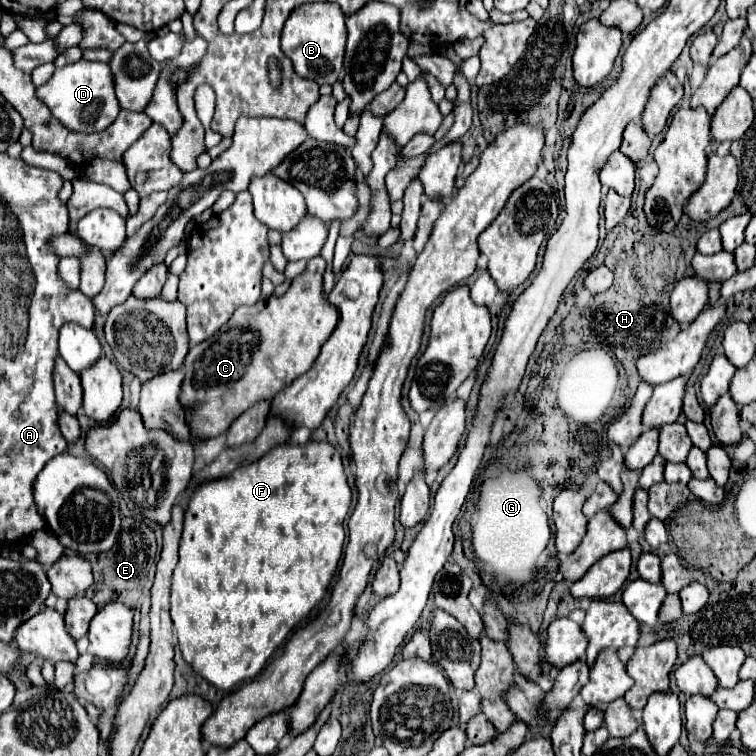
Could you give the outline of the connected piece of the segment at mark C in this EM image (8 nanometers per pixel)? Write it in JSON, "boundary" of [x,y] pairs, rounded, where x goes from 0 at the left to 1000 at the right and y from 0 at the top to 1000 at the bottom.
{"boundary":[[[427,340],[411,343],[406,348],[403,361],[388,369],[377,390],[372,393],[358,390],[356,396],[345,396],[337,403],[316,406],[300,425],[300,430],[290,435],[290,440],[250,462],[242,480],[245,504],[237,530],[242,530],[242,536],[247,538],[247,554],[253,557],[250,565],[258,575],[276,581],[298,573],[303,562],[335,533],[345,528],[361,528],[377,509],[382,509],[390,499],[401,496],[414,483],[425,456],[440,440],[448,419],[443,403],[438,403],[427,388],[427,358],[430,358]]]}

